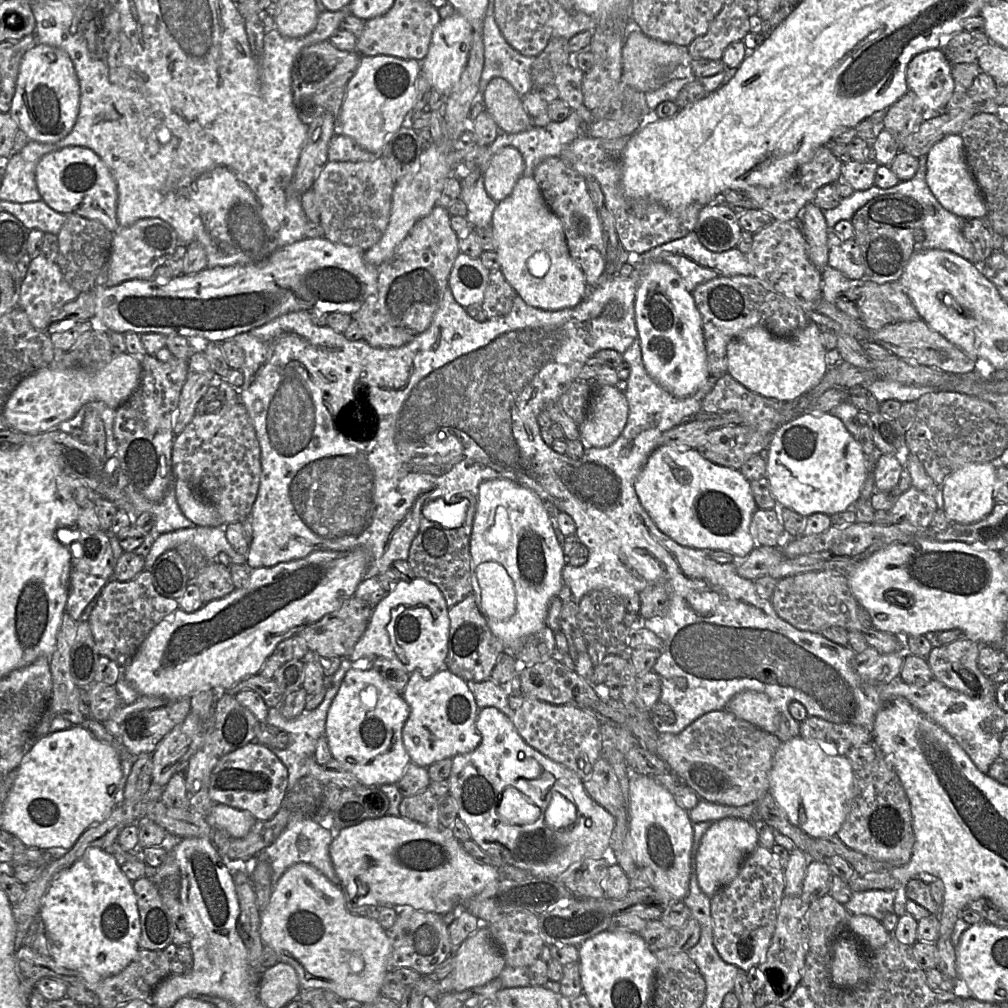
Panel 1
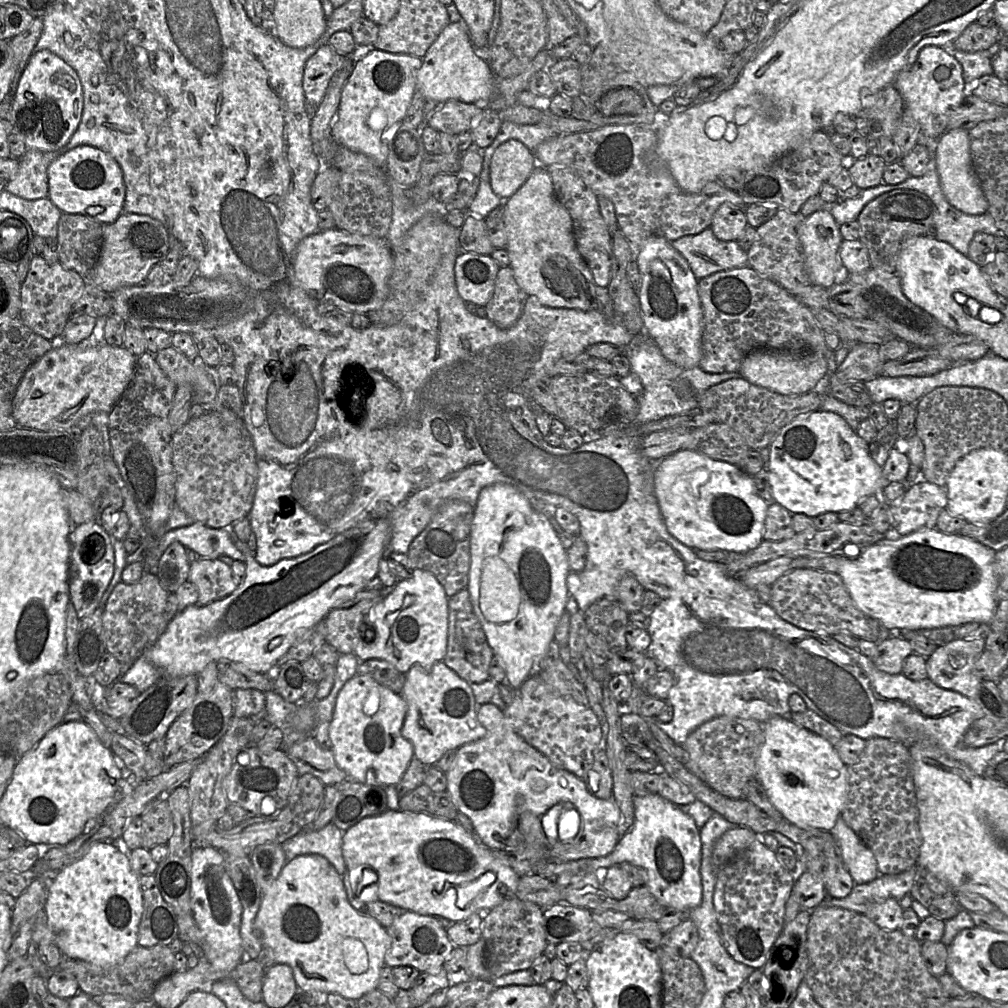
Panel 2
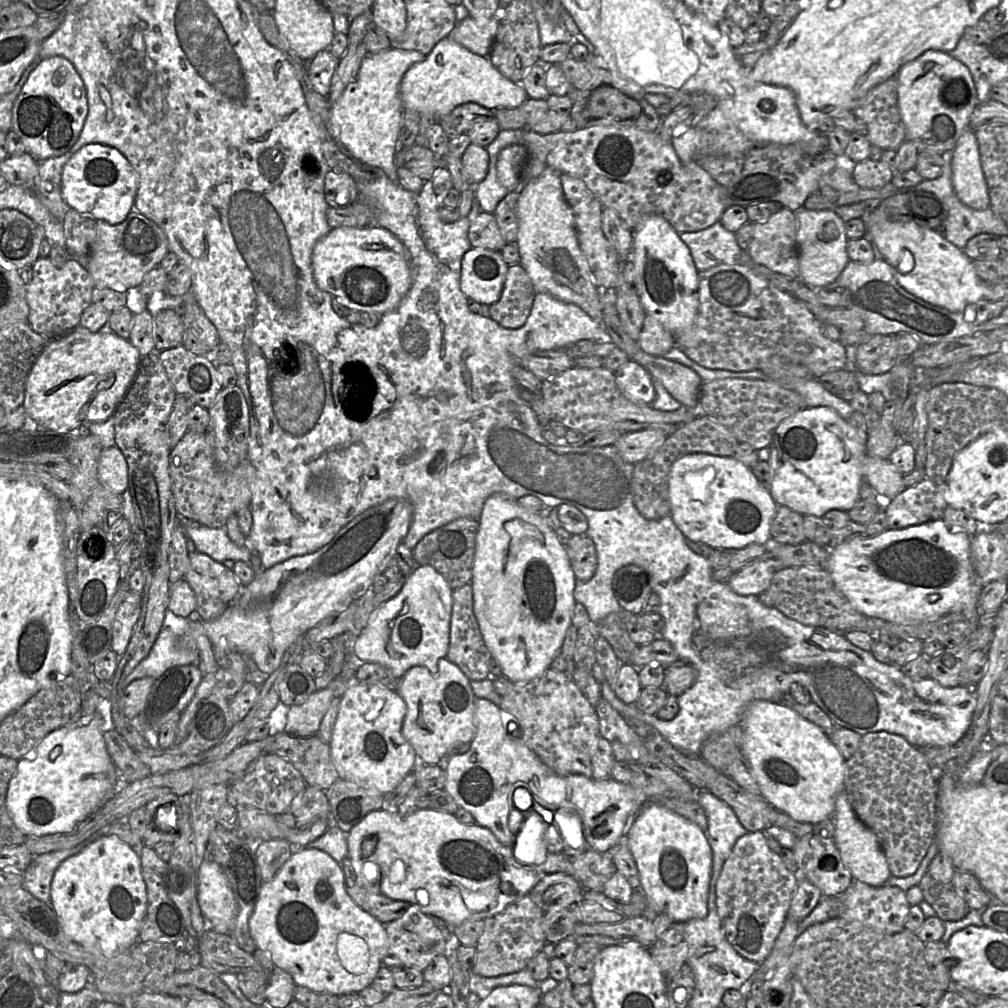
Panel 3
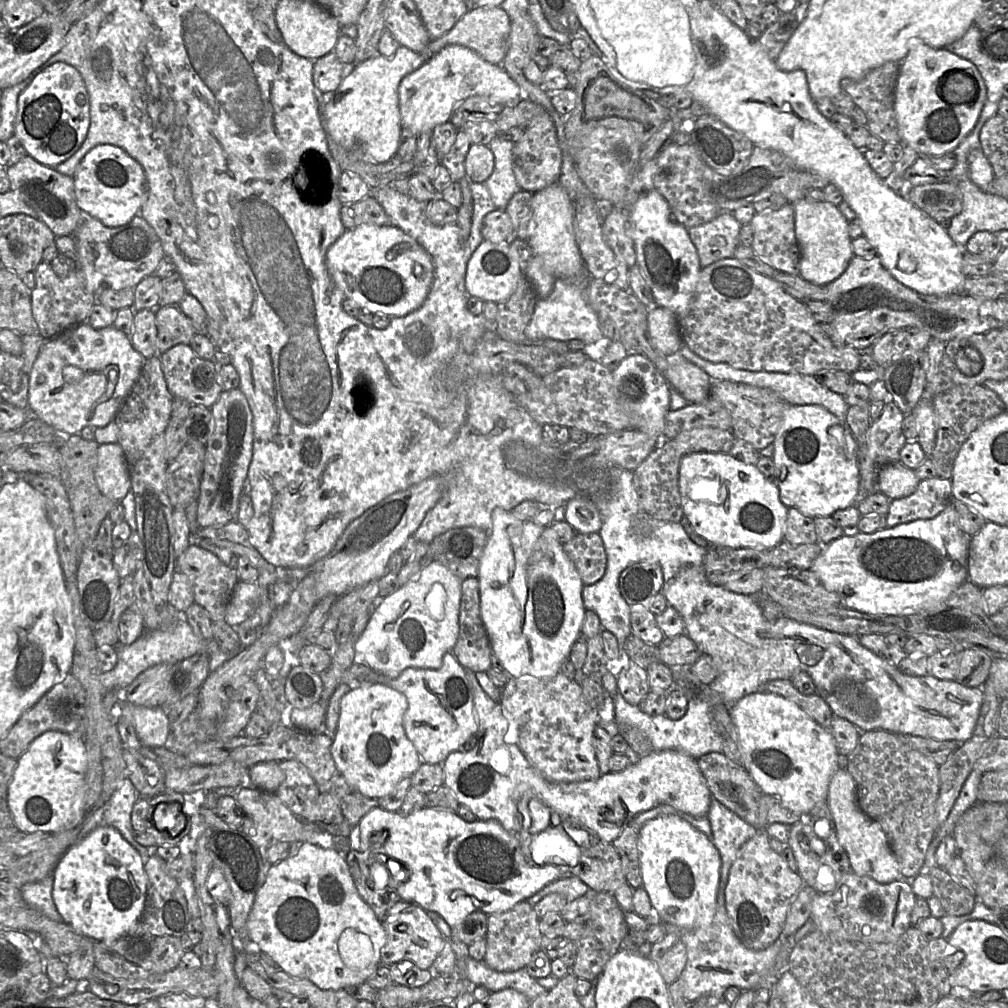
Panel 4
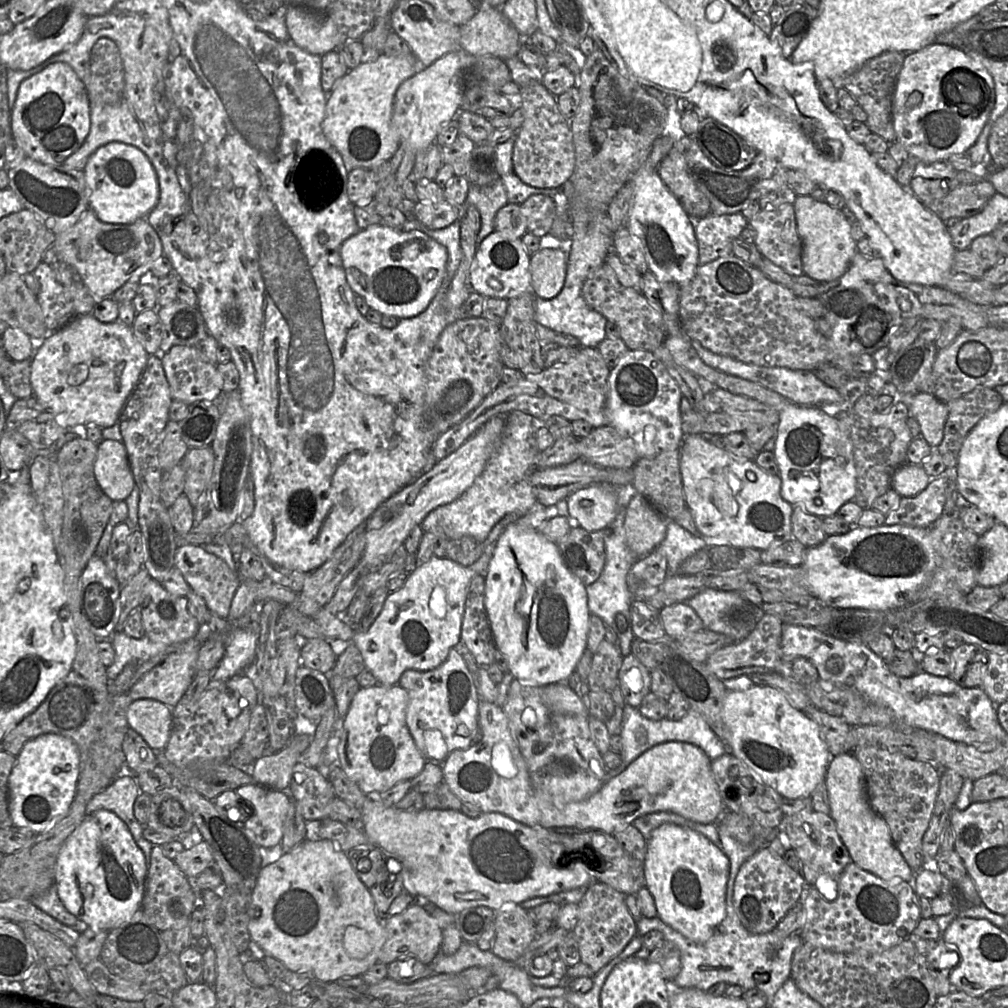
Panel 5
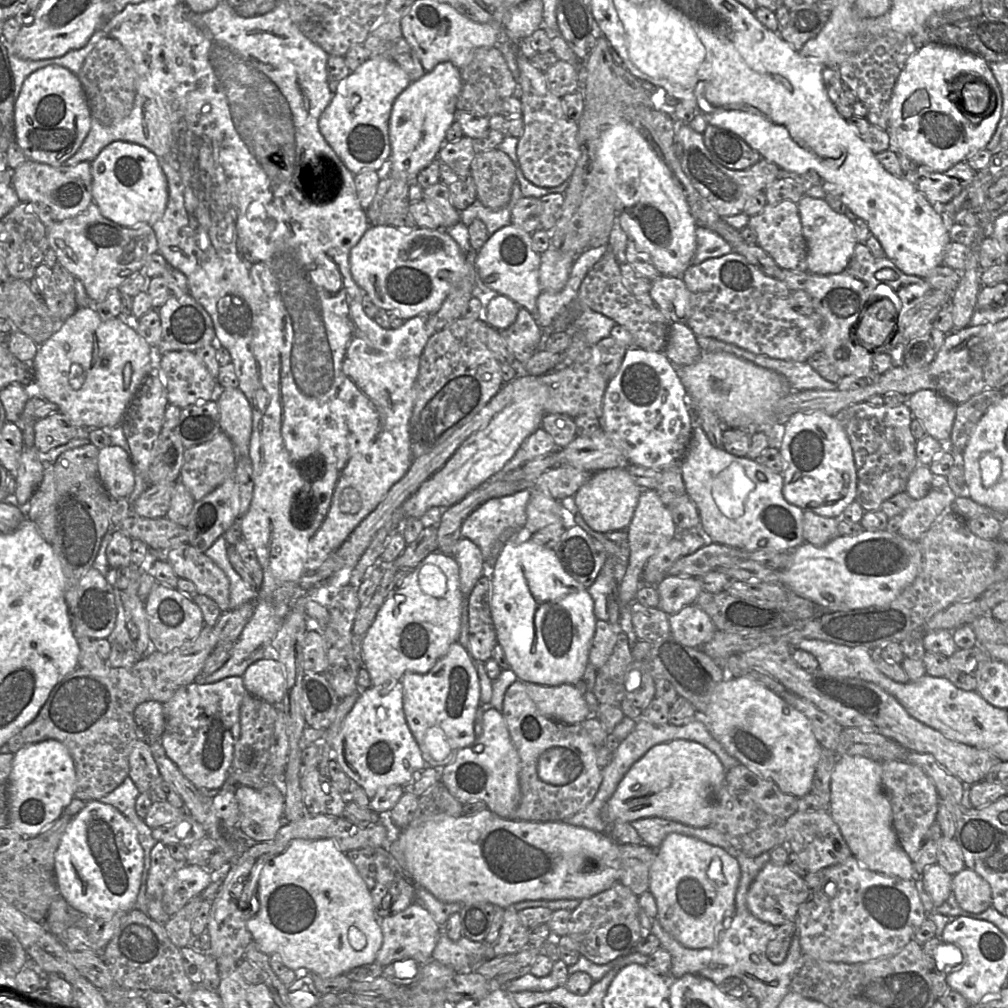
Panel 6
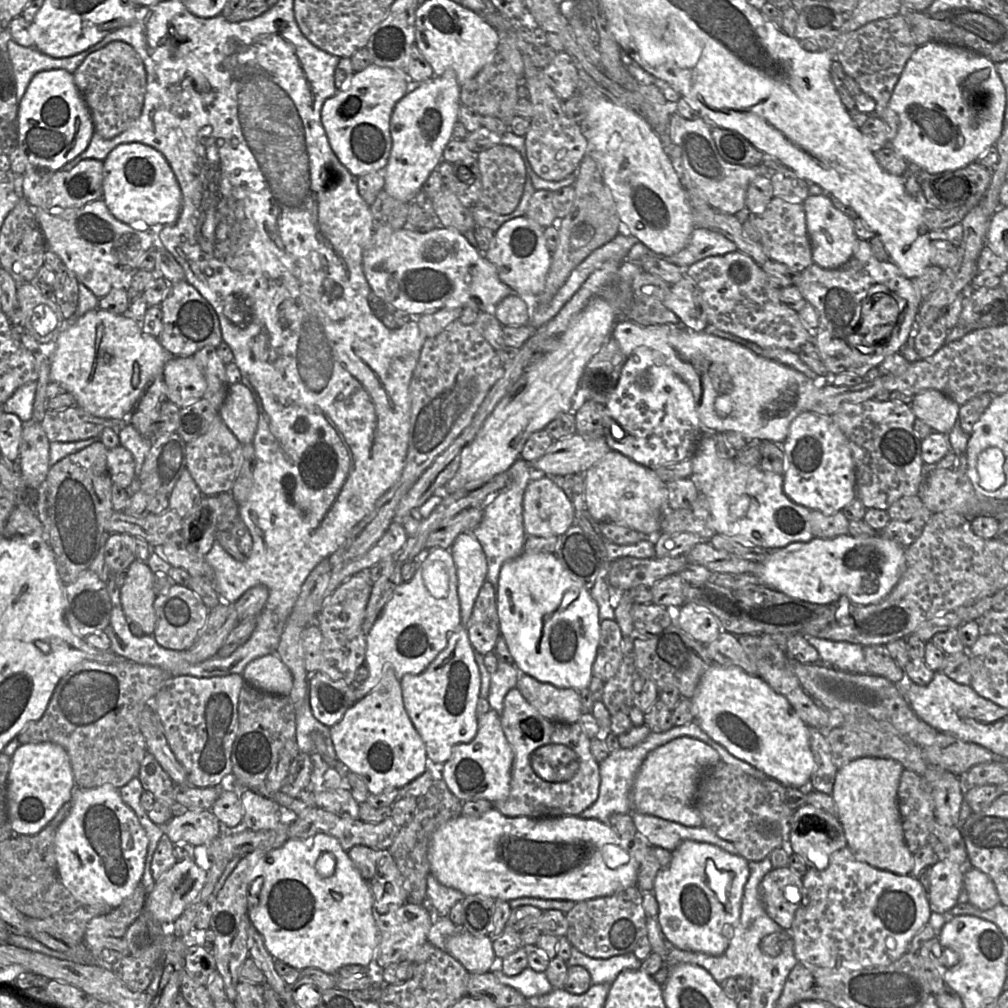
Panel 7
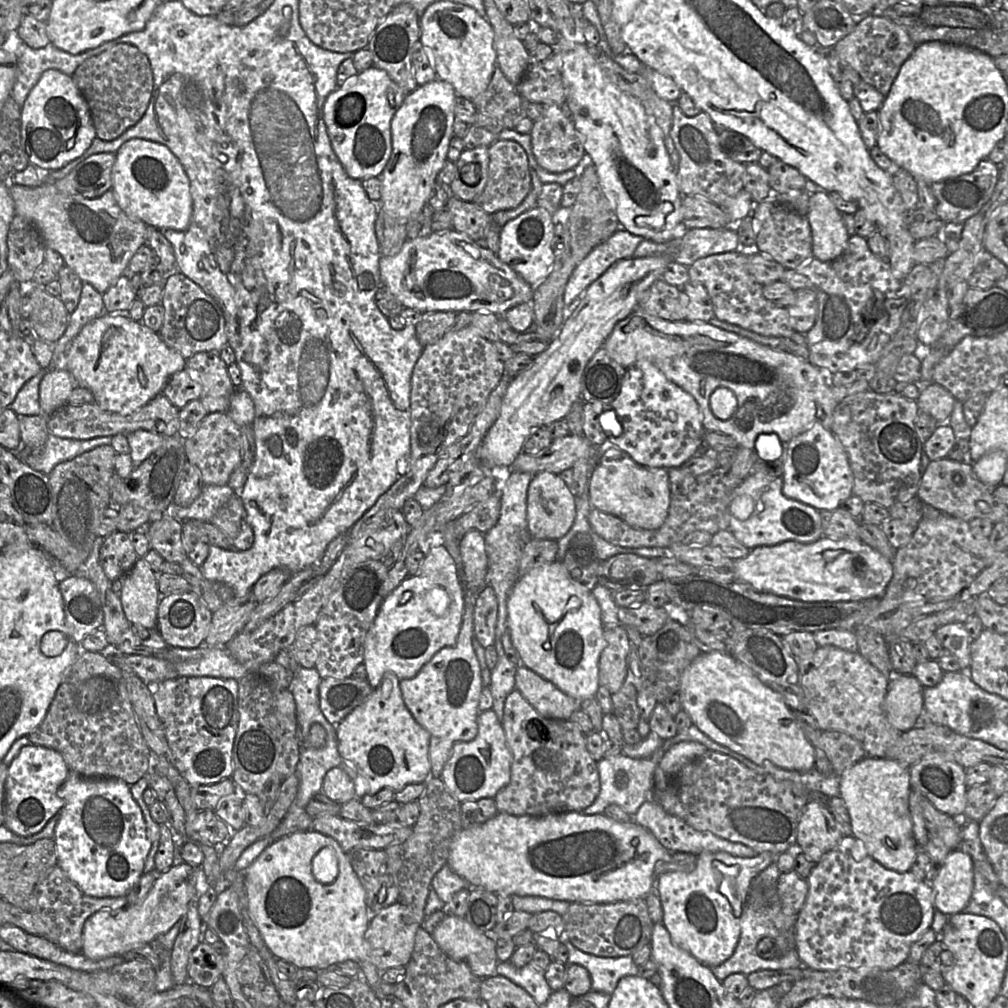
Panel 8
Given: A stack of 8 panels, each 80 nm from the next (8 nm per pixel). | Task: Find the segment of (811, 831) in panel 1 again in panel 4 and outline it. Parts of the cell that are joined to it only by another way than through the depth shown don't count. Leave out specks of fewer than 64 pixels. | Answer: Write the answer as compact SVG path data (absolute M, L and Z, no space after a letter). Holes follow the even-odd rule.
M760 691L755 693L750 693L739 699L730 709L729 713L733 723L735 724L740 751L743 758L743 765L748 770L755 782L762 788L762 790L771 796L776 797L781 804L800 814L809 814L809 812L815 807L820 801L828 800L828 787L831 778L836 773L836 771L843 767L843 759L837 750L837 746L828 728L819 725L812 717L810 717L806 712L804 712L796 703L784 698L781 695L771 693L769 691Z

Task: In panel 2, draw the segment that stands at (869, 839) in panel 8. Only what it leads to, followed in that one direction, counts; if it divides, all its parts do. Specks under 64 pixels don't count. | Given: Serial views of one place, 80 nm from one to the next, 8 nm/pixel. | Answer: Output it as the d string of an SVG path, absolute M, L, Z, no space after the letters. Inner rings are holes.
M839 817L832 829L843 856L843 865L856 884L865 884L878 875L876 859L872 851L862 842L856 833Z

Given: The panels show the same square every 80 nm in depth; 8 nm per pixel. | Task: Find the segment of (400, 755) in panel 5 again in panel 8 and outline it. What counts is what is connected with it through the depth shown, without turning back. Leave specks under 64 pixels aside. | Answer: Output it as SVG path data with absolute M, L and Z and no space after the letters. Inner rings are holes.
M386 672L382 682L374 688L372 694L336 725L339 754L344 762L350 764L368 781L370 795L375 795L383 788L399 791L408 784L425 782L430 778L430 734L415 720L405 705L400 681L395 674Z

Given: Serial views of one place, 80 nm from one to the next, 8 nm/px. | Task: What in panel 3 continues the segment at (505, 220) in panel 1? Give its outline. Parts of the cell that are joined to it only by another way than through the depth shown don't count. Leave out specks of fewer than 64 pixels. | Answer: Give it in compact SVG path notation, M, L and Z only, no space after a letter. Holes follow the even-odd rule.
M547 167L520 191L517 203L519 228L516 243L520 265L531 279L536 292L573 303L603 324L598 287L586 257L580 249L573 212L568 205L560 180L561 172Z

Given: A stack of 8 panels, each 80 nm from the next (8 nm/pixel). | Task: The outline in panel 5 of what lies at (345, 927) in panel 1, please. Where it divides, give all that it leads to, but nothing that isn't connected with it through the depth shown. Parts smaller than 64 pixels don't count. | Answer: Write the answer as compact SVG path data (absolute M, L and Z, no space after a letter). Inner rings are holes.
M326 839L317 841L304 840L286 853L274 863L262 867L258 875L256 885L251 894L249 909L248 931L251 939L257 943L264 954L270 955L283 963L288 971L295 973L312 974L315 979L324 983L332 983L343 977L358 977L378 963L378 955L386 941L386 931L383 922L375 912L373 898L354 871L346 853L341 851L335 842Z

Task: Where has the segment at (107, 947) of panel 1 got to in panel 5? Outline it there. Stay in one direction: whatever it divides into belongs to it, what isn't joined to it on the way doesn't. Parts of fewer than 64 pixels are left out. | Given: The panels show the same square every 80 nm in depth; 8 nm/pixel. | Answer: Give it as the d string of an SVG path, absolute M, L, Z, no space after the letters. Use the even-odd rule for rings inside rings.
M101 809L86 815L64 842L57 857L54 884L70 913L92 930L109 932L141 909L146 875L144 853L127 825L115 813Z

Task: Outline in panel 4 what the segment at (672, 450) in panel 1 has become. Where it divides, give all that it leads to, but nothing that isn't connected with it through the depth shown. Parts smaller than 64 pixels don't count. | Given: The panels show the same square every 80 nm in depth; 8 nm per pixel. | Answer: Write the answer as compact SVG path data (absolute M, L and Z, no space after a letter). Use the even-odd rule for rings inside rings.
M691 453L681 459L678 482L684 519L711 546L771 550L783 541L788 508L780 501L775 481L766 479L756 465L741 462L730 454Z

